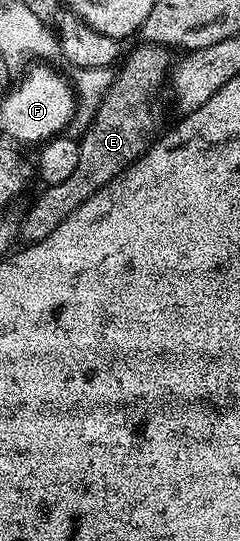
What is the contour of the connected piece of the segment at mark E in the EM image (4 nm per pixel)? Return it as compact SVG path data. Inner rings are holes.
M142 42L139 45L139 48L134 48L131 52L129 49L125 53L112 86L102 96L98 111L83 131L87 132L80 136L80 162L77 163L76 170L59 185L45 185L41 189L43 192L35 198L34 205L27 210L26 217L21 217L20 236L23 241L48 238L48 234L52 234L52 230L56 230L56 226L60 226L60 222L64 222L64 218L76 210L76 206L88 202L96 190L112 182L112 178L119 176L146 151L151 139L150 127L154 124L150 103L166 72L168 76L171 71L172 59L170 60L171 53L160 44Z

